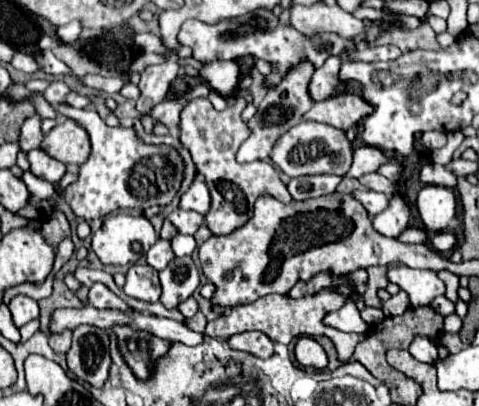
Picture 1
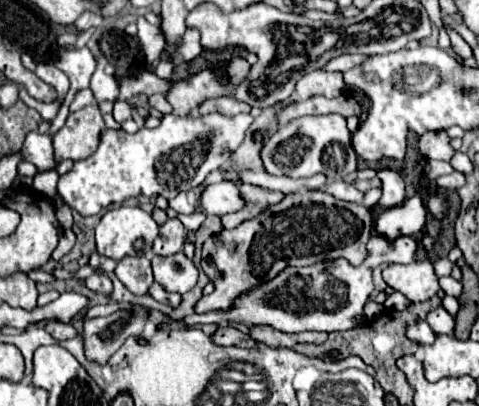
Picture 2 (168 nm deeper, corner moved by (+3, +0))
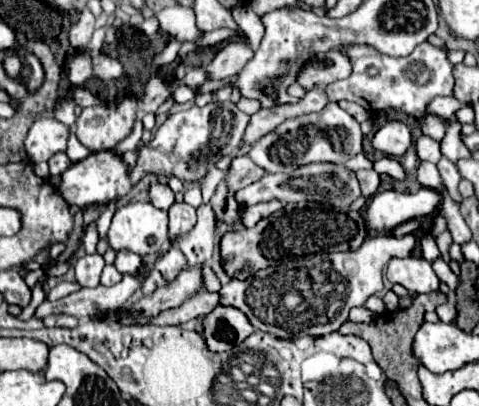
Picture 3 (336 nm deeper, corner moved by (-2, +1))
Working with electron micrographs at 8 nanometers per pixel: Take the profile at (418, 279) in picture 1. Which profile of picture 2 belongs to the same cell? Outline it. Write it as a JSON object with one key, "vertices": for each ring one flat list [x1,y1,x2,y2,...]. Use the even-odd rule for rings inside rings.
{"vertices":[[430,260,410,264,390,264,382,270,384,282,402,292,410,302,426,302,438,294,438,276]]}

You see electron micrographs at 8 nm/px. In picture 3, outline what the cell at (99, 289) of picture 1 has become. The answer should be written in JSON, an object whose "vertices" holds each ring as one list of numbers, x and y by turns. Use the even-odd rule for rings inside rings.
{"vertices":[[105,265,103,273,101,273,101,283,103,285,115,285,115,281,121,281,121,273,113,267,113,265]]}

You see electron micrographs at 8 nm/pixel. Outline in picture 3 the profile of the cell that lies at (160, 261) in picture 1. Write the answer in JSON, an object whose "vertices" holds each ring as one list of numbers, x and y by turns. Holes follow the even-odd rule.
{"vertices":[[173,203,169,207,169,235,171,239,183,237,195,225,195,209,187,203]]}

